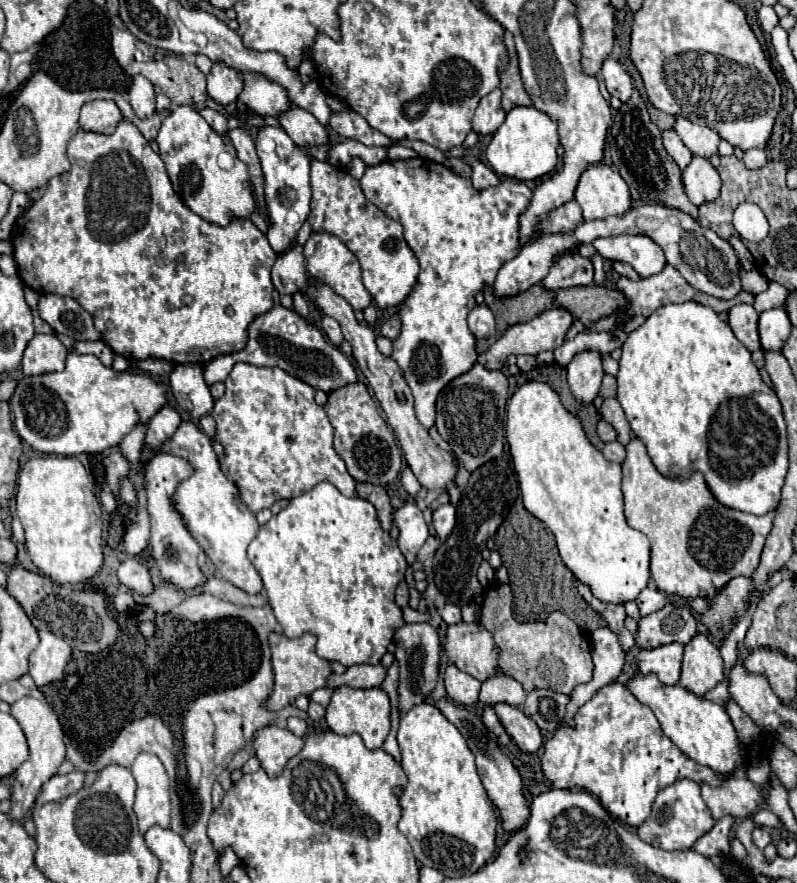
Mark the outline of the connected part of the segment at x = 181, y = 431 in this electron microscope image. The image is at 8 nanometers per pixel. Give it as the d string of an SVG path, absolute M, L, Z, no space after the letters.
M188 421L178 427L170 443L164 443L160 451L186 457L194 467L194 475L182 481L180 487L176 489L174 503L176 503L176 509L184 515L186 525L190 533L194 535L194 539L200 543L204 553L220 571L222 579L226 579L228 583L236 585L238 589L250 595L262 593L264 589L262 577L258 575L256 567L250 563L246 555L246 547L258 535L260 525L256 521L256 515L248 511L248 507L244 507L238 487L222 473L216 453L210 445L210 439L194 423Z

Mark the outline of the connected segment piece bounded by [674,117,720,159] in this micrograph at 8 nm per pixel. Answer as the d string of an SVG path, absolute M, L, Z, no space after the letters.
M676 117L676 133L680 135L682 143L694 153L694 155L702 155L706 159L710 159L710 155L718 153L718 143L720 143L720 135L716 135L716 131L712 131L706 125L698 125L692 123L684 117Z

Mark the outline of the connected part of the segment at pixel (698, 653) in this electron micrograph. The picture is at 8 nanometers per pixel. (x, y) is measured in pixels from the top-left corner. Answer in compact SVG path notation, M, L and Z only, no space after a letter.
M696 635L684 649L680 685L696 695L704 695L722 681L724 661L720 649L706 635Z

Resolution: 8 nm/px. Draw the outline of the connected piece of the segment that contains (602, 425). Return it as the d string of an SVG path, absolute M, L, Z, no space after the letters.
M600 419L598 423L598 435L602 441L616 441L616 429L606 421L606 419Z

